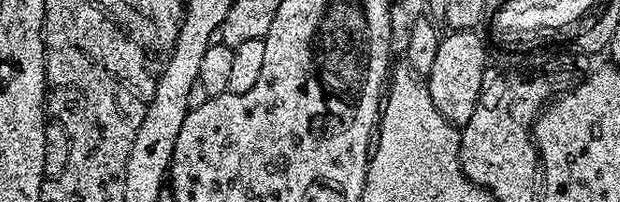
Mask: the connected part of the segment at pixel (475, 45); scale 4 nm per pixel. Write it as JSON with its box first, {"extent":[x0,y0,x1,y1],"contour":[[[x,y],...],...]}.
{"extent":[428,31,484,127],"contour":[[[452,31],[441,40],[438,55],[434,55],[434,67],[428,72],[428,94],[438,111],[450,124],[463,127],[474,115],[474,107],[480,98],[484,62],[484,41],[476,31]]]}

